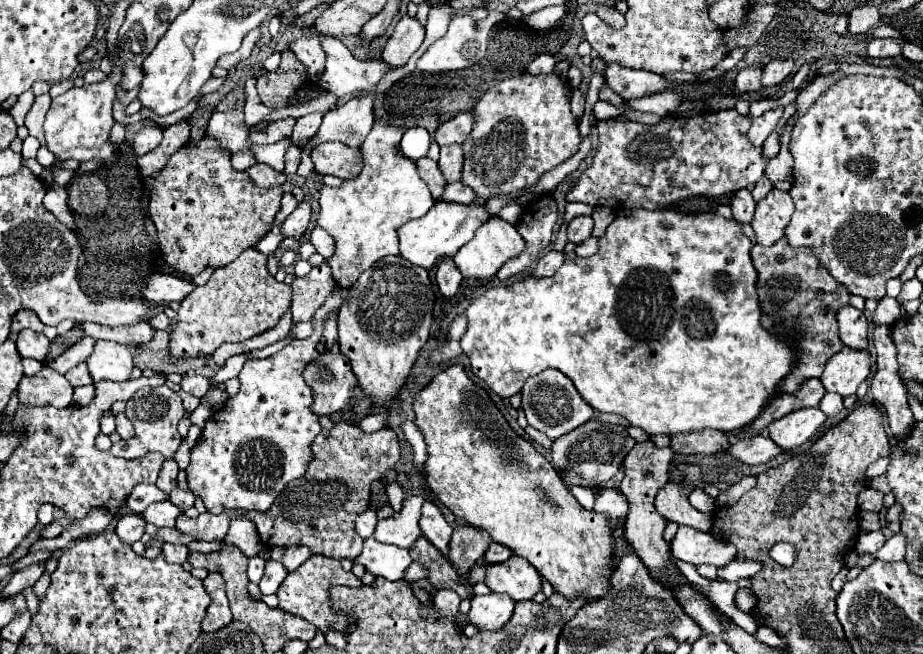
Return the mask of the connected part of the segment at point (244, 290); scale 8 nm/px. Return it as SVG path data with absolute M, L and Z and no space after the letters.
M257 249L243 251L227 267L215 269L209 281L195 287L177 311L169 333L169 355L173 359L209 357L223 343L241 343L263 331L273 329L287 313L291 303L291 287L275 281L267 271L267 257Z

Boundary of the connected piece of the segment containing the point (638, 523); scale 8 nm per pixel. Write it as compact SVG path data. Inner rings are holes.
M645 441L645 443L637 443L625 457L623 461L623 473L625 477L621 479L621 493L627 497L629 501L629 515L625 521L625 539L631 543L631 547L635 549L635 553L639 555L639 559L647 565L647 569L651 571L651 575L655 571L659 571L659 567L671 563L667 551L669 545L663 539L663 531L667 521L655 511L655 495L657 491L669 481L669 467L671 467L671 459L674 452L666 448L655 447L653 441Z

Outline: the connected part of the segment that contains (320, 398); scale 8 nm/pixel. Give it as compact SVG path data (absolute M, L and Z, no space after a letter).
M323 351L317 361L309 363L305 369L305 381L315 393L311 411L317 415L331 415L345 409L349 405L351 391L357 387L349 359L331 351Z

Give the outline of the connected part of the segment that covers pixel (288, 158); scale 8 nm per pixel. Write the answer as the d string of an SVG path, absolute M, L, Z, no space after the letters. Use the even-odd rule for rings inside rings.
M291 145L289 151L287 151L287 155L285 155L285 173L287 175L295 175L299 163L301 163L301 149L295 147L295 145Z

